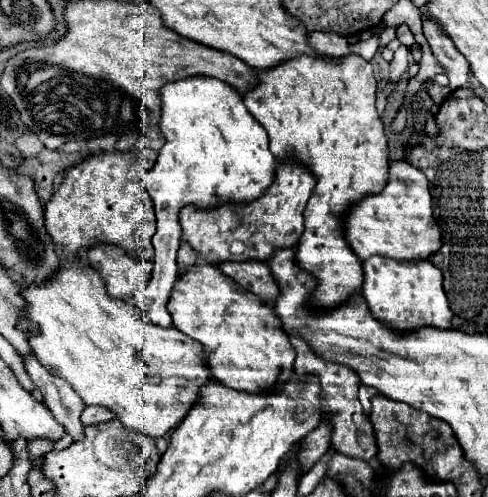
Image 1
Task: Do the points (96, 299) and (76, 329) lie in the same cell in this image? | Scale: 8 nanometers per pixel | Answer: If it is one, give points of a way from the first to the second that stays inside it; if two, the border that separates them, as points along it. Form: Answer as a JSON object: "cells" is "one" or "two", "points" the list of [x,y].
{"cells":"one","points":[[89,318]]}

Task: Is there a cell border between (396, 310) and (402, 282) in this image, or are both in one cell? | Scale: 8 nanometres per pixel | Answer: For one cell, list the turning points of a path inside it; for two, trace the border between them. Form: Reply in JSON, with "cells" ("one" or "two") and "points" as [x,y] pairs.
{"cells":"one","points":[[401,298]]}

